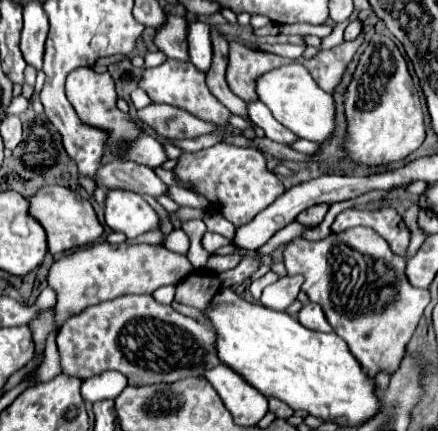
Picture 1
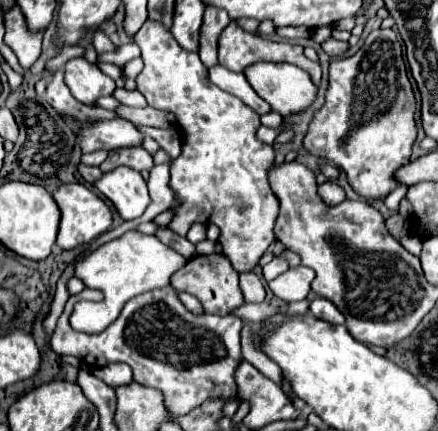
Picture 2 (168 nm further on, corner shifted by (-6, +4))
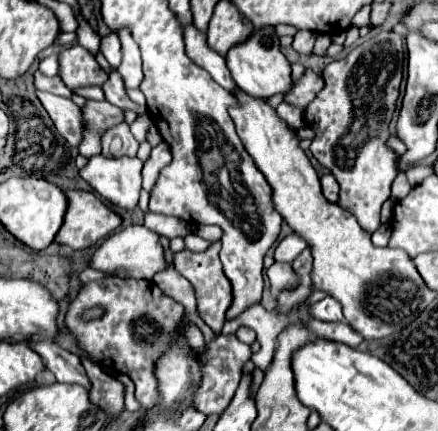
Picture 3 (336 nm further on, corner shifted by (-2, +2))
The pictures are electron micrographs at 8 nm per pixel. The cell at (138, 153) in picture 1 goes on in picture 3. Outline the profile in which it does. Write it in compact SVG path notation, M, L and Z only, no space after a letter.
M36 91L42 107L48 111L50 119L54 121L56 131L72 145L76 147L82 141L82 111L78 105L74 105L70 99L52 95L46 91Z

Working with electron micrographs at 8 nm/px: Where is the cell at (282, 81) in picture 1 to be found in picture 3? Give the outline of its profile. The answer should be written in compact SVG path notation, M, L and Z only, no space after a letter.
M266 25L266 27L260 27L260 29L254 29L254 33L234 45L228 53L226 53L226 61L228 61L228 69L232 73L232 79L234 83L246 91L248 95L254 95L254 97L262 97L262 99L268 99L272 97L274 93L280 93L280 91L288 91L290 85L292 85L292 79L290 79L290 61L286 59L286 55L280 51L280 35L276 35L274 27L272 25Z

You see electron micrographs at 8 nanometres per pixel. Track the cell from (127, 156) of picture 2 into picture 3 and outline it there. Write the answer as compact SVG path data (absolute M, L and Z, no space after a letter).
M118 123L110 127L102 137L102 155L136 155L138 141L132 137L128 123Z

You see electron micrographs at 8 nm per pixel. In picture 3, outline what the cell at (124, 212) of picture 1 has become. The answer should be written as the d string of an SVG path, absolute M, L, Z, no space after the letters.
M94 155L80 169L84 181L88 181L106 201L134 209L140 197L142 161L138 157L104 157Z

